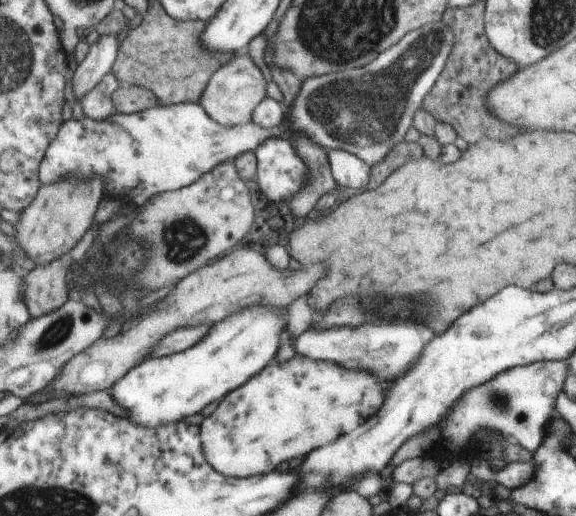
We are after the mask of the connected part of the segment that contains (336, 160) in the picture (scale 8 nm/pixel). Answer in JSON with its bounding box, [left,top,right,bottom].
[326,150,370,188]

